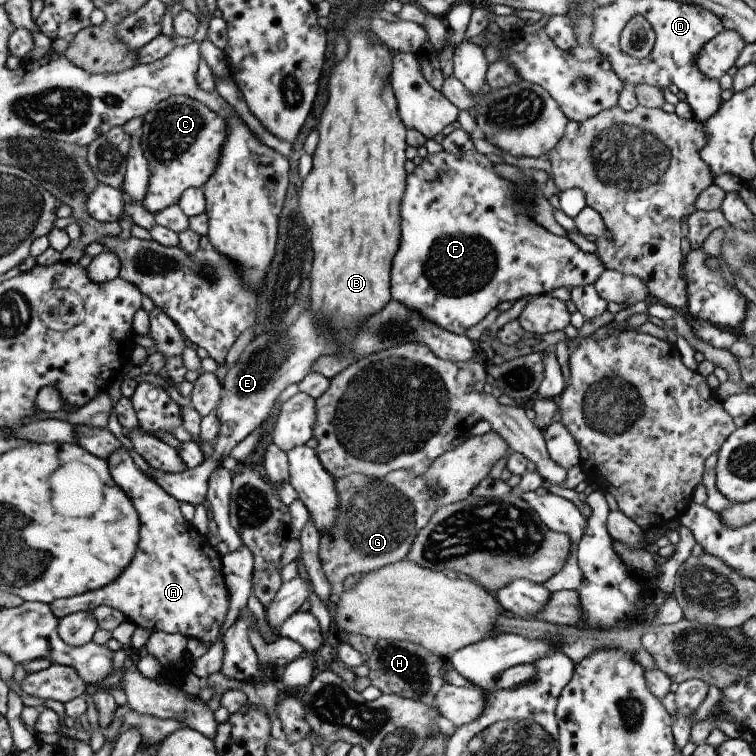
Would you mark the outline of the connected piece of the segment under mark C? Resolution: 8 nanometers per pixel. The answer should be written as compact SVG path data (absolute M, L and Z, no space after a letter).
M171 96L147 112L139 131L140 146L150 170L146 196L141 202L145 210L156 216L164 208L176 205L187 188L203 187L218 166L228 136L226 130L223 116L190 97Z

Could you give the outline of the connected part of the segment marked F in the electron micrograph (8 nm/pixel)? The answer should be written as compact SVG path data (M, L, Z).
M446 151L429 154L426 158L423 158L420 165L415 166L414 172L410 172L406 177L406 192L404 192L402 202L400 202L400 220L402 220L402 224L400 224L400 246L396 256L394 256L394 264L392 264L391 296L394 300L402 302L406 308L420 312L432 324L436 324L436 326L440 326L440 328L457 335L465 335L466 330L470 326L474 326L480 320L484 320L486 314L496 308L501 302L506 302L506 300L508 302L512 302L512 300L517 301L528 295L542 295L560 288L560 286L568 288L590 286L606 270L602 260L598 258L598 254L582 252L567 236L556 236L532 220L531 216L526 216L526 212L520 206L520 200L516 198L516 192L514 192L516 186L514 186L512 181L498 176L494 172L494 168L492 168L492 163L488 160L488 156L478 151L466 152L463 157L454 156L454 154Z

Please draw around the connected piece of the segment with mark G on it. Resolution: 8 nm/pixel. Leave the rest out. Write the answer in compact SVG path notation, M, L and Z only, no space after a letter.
M490 430L480 436L474 431L460 446L442 454L422 476L416 476L408 470L395 470L389 472L384 479L370 478L364 474L354 473L335 480L336 492L338 492L338 500L340 500L338 518L330 530L322 532L319 552L320 564L326 580L332 586L332 593L342 594L342 586L348 576L380 570L387 564L394 564L406 559L412 542L418 536L418 532L428 524L432 514L441 506L466 500L468 496L472 495L472 490L488 476L496 462L505 458L508 450L510 450L508 442L498 432Z

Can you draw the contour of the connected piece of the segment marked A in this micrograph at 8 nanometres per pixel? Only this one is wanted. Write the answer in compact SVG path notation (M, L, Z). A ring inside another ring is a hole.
M126 447L118 448L108 456L108 466L114 482L128 494L132 500L140 520L140 542L136 548L136 554L132 562L126 566L126 570L110 584L96 592L86 592L80 596L63 598L51 602L50 610L56 618L61 619L70 614L82 611L93 611L99 606L106 605L119 610L136 627L149 629L151 633L164 631L167 633L180 633L190 638L200 640L208 648L222 639L220 629L226 620L228 608L230 608L230 596L226 586L221 555L208 541L206 535L201 535L184 518L180 511L181 502L170 496L166 490L158 486L154 480L150 480L144 471L136 467L132 456Z

